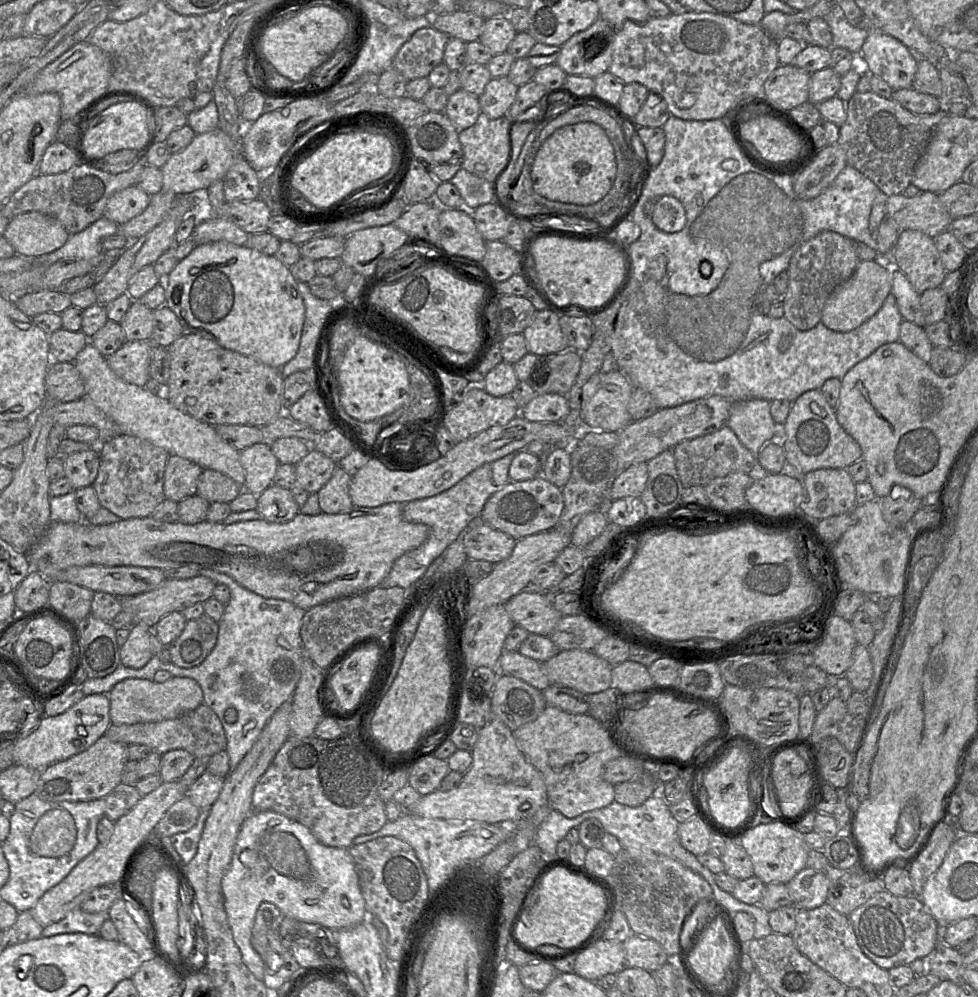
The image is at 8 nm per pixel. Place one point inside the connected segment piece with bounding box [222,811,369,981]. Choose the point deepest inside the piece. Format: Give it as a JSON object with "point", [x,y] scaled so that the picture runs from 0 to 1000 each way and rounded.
{"point":[281,862]}

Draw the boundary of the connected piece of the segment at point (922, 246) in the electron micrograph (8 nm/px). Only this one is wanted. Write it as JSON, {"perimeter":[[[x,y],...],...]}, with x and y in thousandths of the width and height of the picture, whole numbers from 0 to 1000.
{"perimeter":[[[940,231],[920,232],[911,252],[912,268],[920,271],[940,295],[960,288],[967,271],[955,240]]]}

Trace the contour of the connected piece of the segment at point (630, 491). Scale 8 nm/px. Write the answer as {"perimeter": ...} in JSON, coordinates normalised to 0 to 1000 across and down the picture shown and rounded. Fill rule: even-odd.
{"perimeter":[[[661,463],[647,465],[634,474],[622,490],[622,498],[630,502],[638,498],[654,498],[663,480]]]}

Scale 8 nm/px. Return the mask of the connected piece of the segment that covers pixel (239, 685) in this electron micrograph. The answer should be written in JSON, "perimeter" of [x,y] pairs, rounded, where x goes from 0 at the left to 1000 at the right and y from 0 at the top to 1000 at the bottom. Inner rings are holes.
{"perimeter":[[[210,571],[203,572],[203,577],[215,580],[221,586],[232,587],[236,595],[230,614],[223,623],[222,645],[209,664],[196,670],[185,670],[156,658],[142,671],[123,665],[116,675],[107,679],[89,680],[83,686],[84,693],[86,697],[111,695],[118,686],[130,680],[157,682],[162,672],[173,673],[178,679],[198,681],[208,693],[208,705],[222,716],[227,725],[232,741],[234,773],[237,774],[258,750],[281,713],[291,703],[298,702],[308,679],[312,657],[307,633],[314,612],[291,602],[270,600],[230,575]],[[234,710],[242,712],[243,720],[239,725],[230,722],[230,714]]]}

